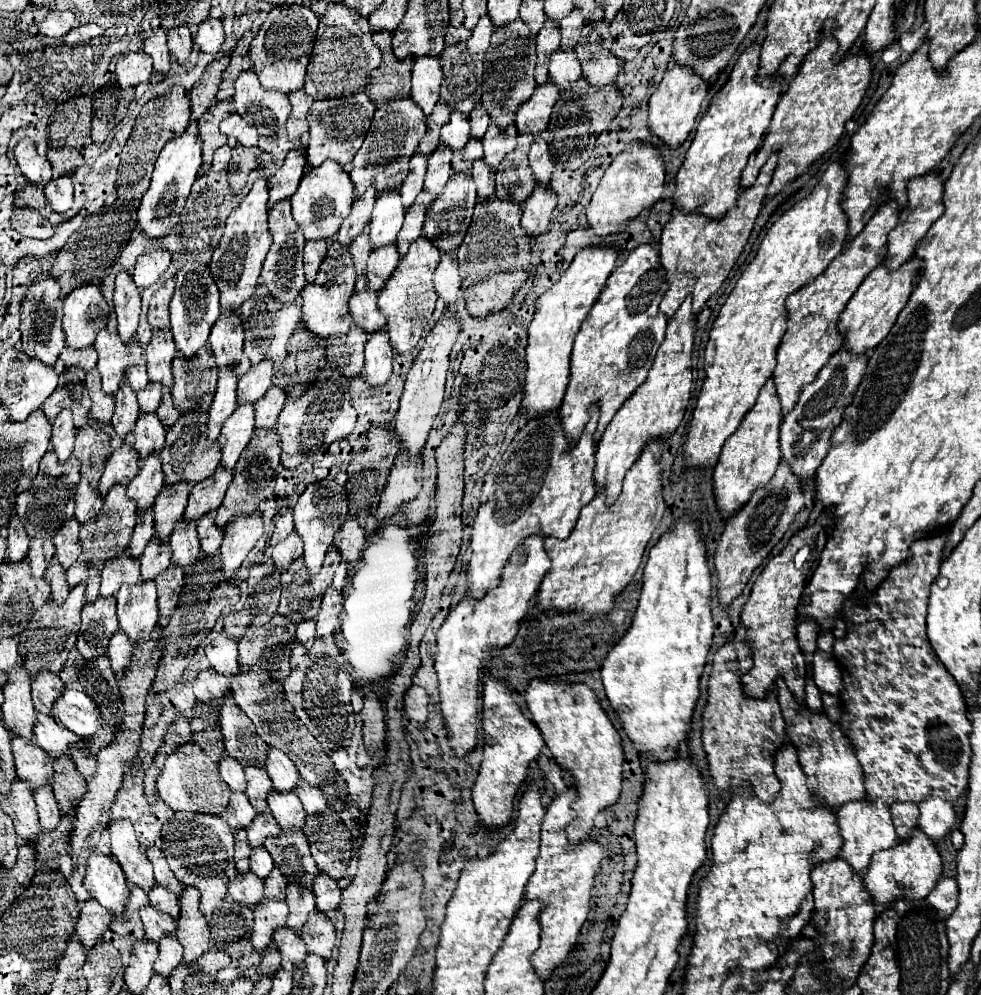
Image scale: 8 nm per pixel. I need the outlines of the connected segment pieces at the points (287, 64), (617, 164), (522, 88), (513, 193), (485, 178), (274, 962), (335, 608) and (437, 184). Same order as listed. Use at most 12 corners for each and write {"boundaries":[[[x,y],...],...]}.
{"boundaries":[[[272,8],[248,52],[262,88],[304,86],[318,18]],[[630,142],[588,206],[600,236],[626,230],[664,186],[658,146]],[[520,18],[494,30],[482,104],[500,130],[536,90],[536,42]],[[532,136],[496,172],[496,198],[522,206],[536,180],[528,166]],[[482,160],[472,166],[480,200],[494,194],[494,172]],[[273,949],[265,952],[262,963],[273,978],[280,967],[280,954]],[[328,588],[318,614],[318,630],[338,628],[340,592]],[[438,146],[428,160],[424,192],[438,196],[450,180],[452,154]]]}

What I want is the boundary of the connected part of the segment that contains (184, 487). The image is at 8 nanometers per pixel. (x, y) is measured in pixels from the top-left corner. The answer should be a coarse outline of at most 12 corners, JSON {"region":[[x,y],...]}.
{"region":[[166,486],[154,506],[154,530],[168,542],[184,516],[190,486]]}

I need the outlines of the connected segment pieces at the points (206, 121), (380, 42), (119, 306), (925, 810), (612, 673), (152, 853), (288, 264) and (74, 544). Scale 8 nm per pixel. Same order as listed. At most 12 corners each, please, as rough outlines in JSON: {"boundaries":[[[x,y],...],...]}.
{"boundaries":[[[230,100],[214,104],[198,120],[202,168],[208,170],[216,148],[226,144],[218,124]],[[374,32],[382,64],[372,72],[366,94],[380,108],[410,96],[412,60],[396,60],[392,34]],[[128,272],[116,276],[120,340],[138,328],[140,292]],[[930,796],[920,804],[918,824],[932,840],[958,824],[952,802]],[[704,536],[650,548],[632,626],[600,666],[646,758],[686,740],[712,644]],[[148,848],[148,860],[154,866],[154,878],[174,896],[184,886],[174,878],[164,854]],[[290,200],[270,210],[272,246],[258,280],[292,304],[306,286],[306,240]],[[76,520],[54,536],[56,558],[68,570],[80,556]]]}

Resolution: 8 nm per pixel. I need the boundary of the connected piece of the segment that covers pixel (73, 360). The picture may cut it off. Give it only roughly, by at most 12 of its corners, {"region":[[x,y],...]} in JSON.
{"region":[[64,348],[59,358],[84,372],[96,367],[94,348]]}

